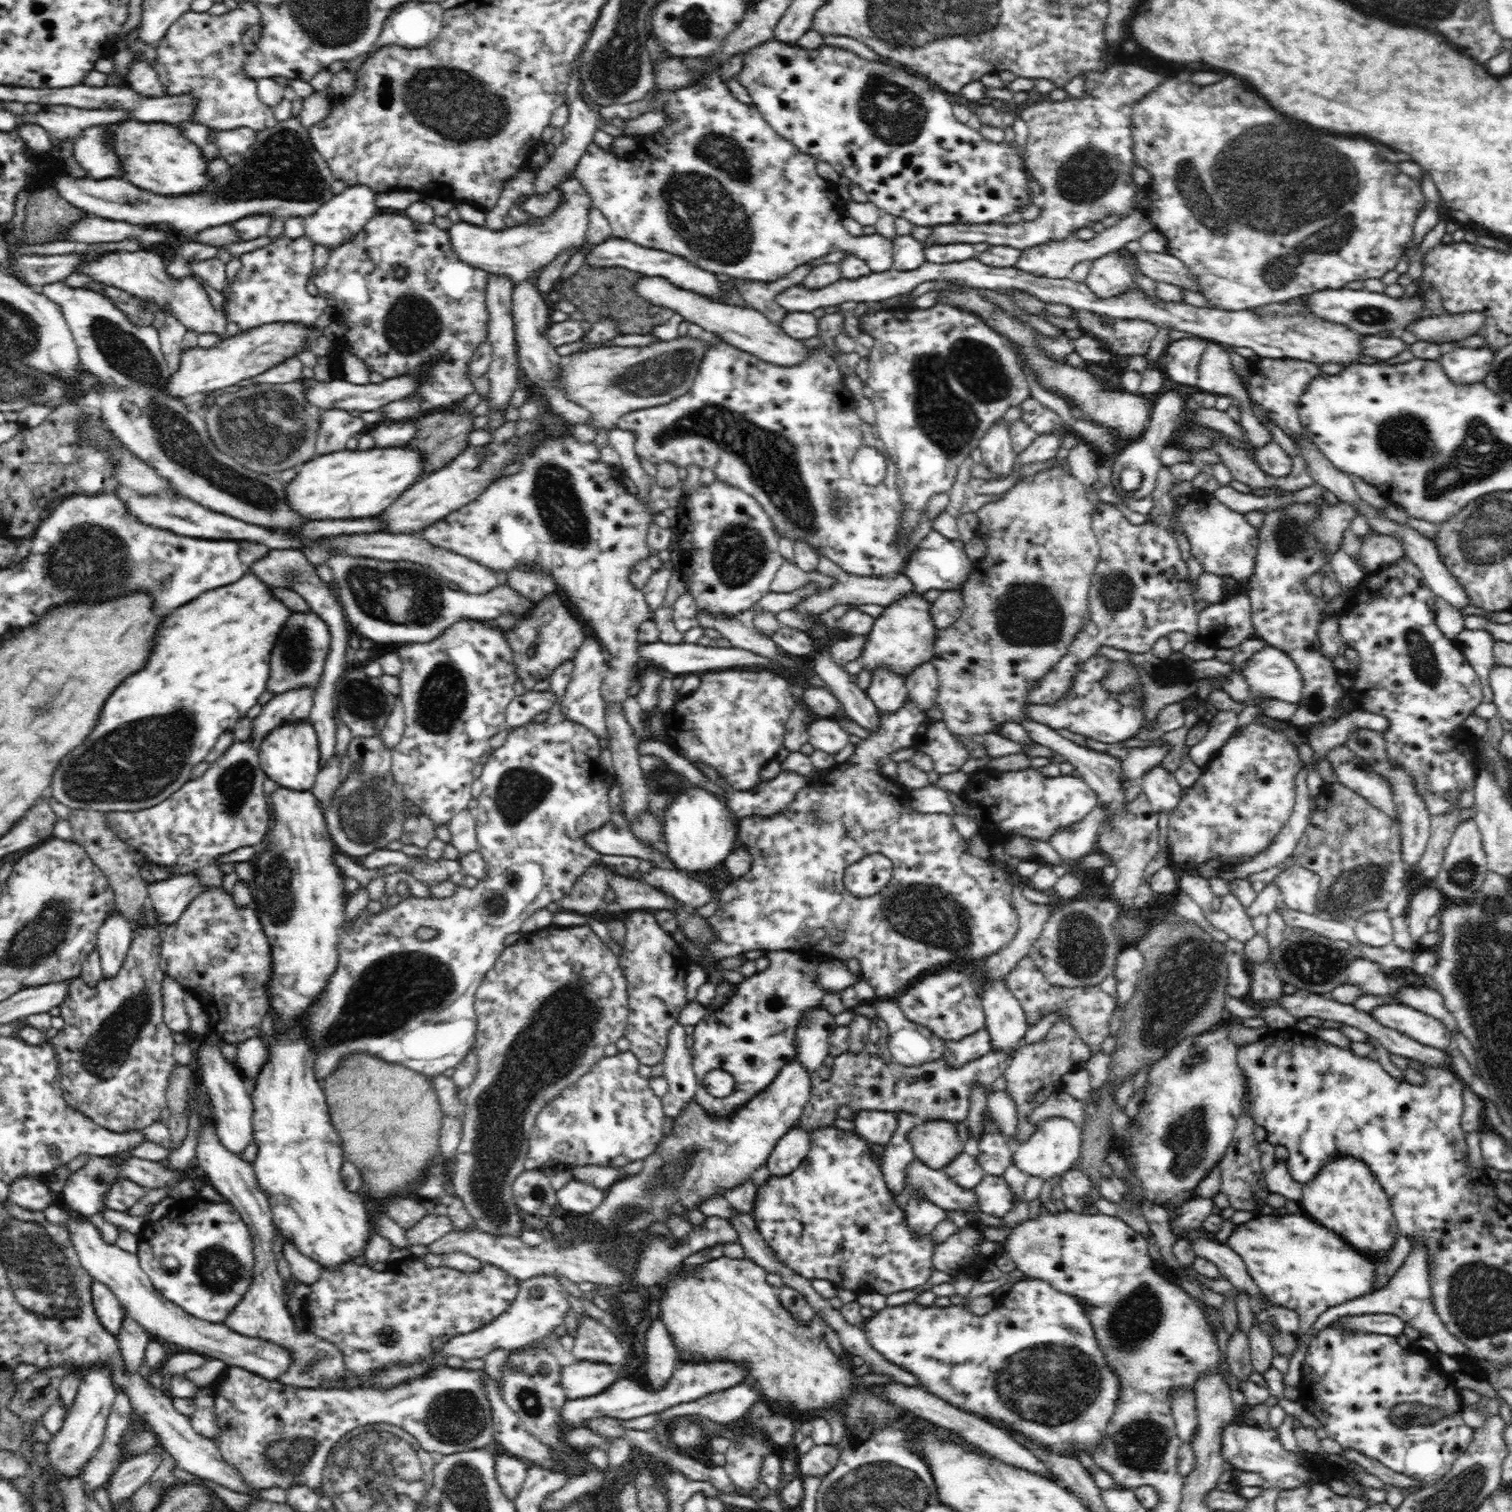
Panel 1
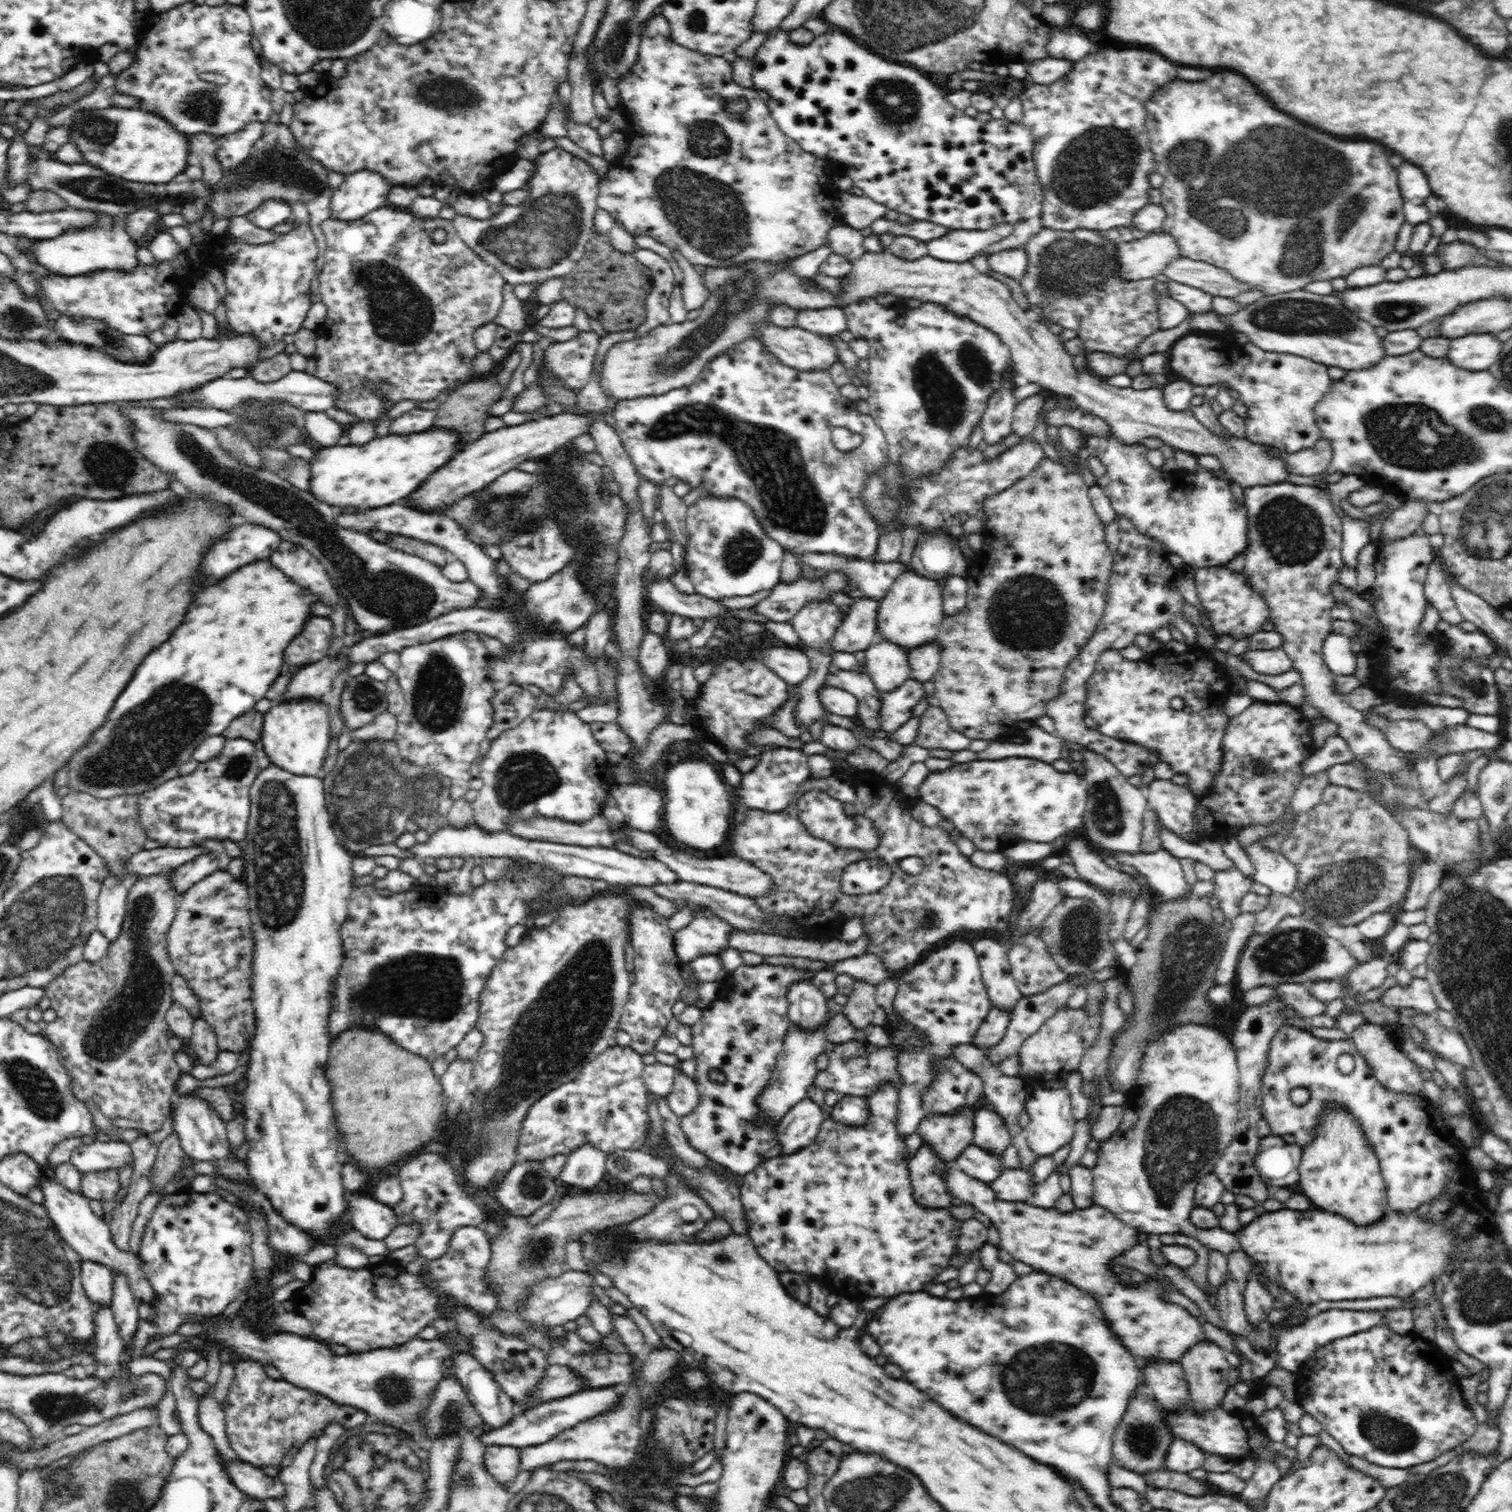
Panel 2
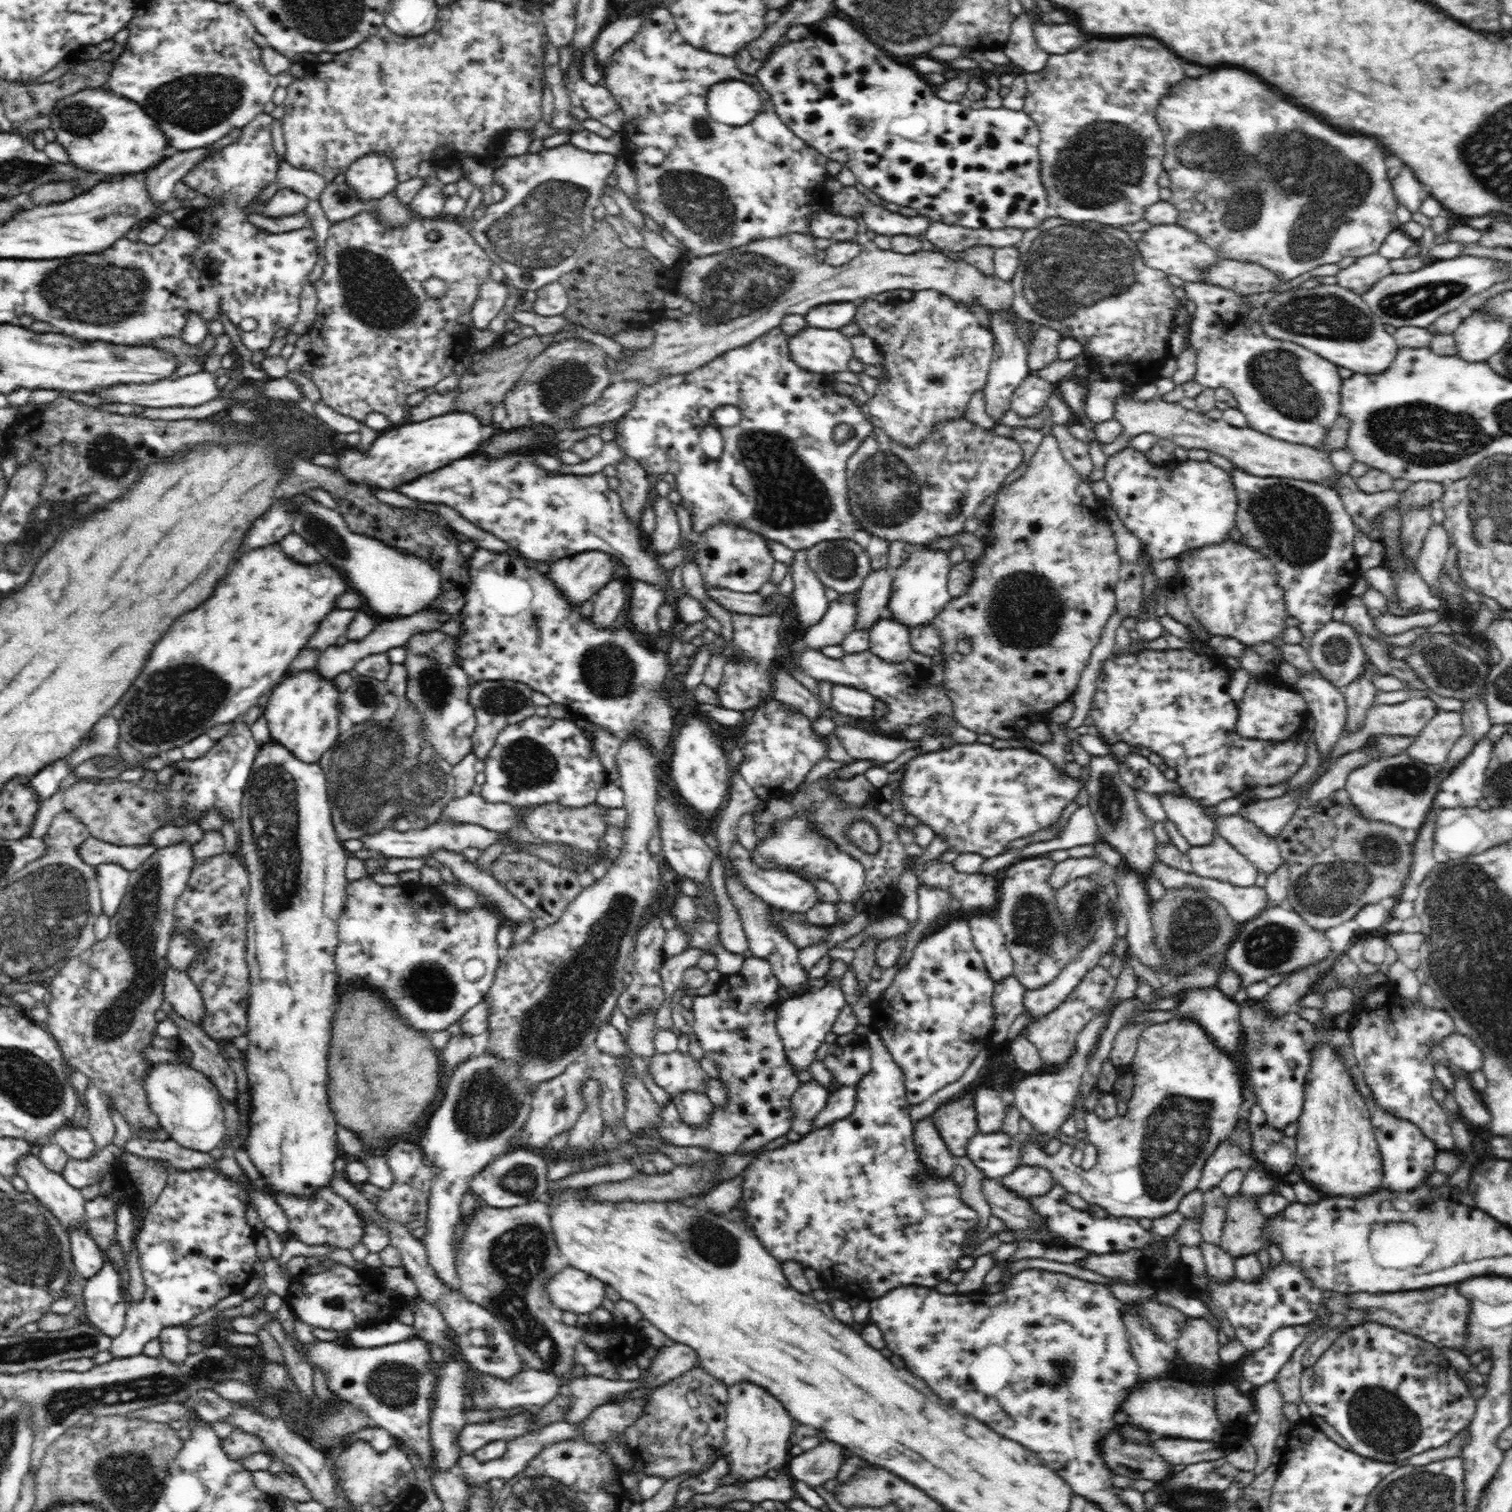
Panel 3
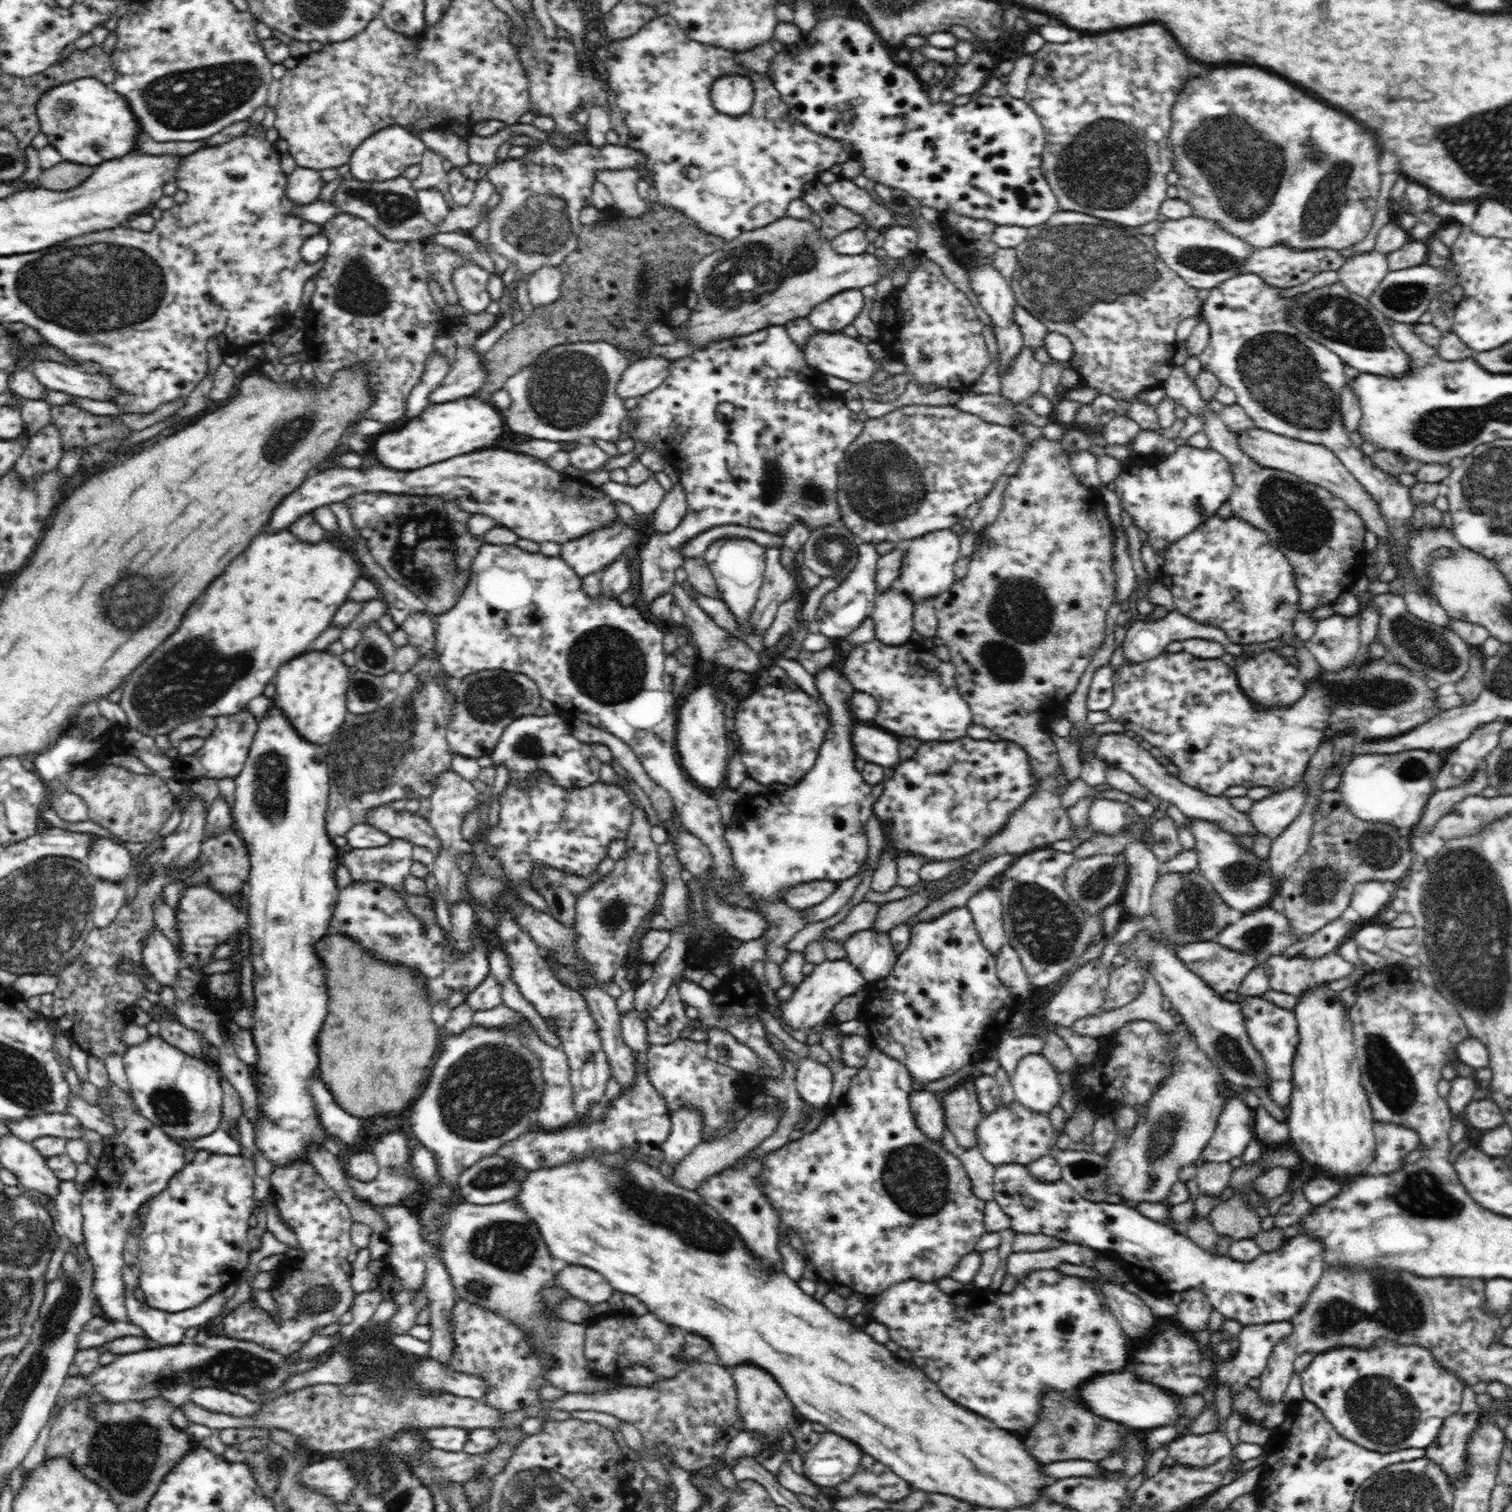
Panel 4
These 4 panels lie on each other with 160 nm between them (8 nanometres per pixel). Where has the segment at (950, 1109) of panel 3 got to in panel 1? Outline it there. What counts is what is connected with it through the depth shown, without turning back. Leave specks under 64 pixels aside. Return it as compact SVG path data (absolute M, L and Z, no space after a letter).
M932 1119L923 1121L908 1136L915 1159L932 1169L950 1165L968 1142L970 1134L964 1121Z

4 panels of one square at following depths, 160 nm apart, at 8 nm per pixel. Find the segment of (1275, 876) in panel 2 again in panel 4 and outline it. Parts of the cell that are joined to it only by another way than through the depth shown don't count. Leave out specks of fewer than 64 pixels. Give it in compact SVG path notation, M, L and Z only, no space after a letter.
M1115 733L1101 736L1096 744L1095 755L1098 760L1105 762L1107 765L1113 764L1120 770L1125 770L1128 774L1131 774L1147 791L1156 795L1160 801L1166 801L1170 805L1176 806L1185 816L1216 823L1224 832L1229 832L1233 836L1249 834L1254 837L1259 834L1258 830L1252 825L1250 817L1246 813L1234 809L1230 799L1209 796L1196 788L1183 784L1177 776L1170 775L1166 771L1166 767L1160 765L1158 760L1150 755L1147 747L1141 745L1137 738L1128 738L1123 734Z

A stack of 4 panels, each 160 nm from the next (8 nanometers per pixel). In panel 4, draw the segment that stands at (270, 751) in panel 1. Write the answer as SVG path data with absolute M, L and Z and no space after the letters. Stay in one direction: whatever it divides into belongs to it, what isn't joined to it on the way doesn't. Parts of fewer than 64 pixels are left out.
M330 651L303 653L285 663L274 678L276 693L271 698L296 733L312 744L327 744L344 725L347 716L346 694L351 673L349 667Z

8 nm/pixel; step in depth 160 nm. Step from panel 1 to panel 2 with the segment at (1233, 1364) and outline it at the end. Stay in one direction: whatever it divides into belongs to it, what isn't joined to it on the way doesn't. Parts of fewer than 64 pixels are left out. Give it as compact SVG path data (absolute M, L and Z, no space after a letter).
M1229 1276L1226 1285L1217 1289L1216 1297L1219 1302L1217 1309L1220 1318L1224 1321L1226 1332L1231 1337L1235 1334L1247 1339L1246 1326L1248 1326L1248 1321L1243 1303L1244 1286L1245 1284L1242 1283L1234 1283L1234 1280Z

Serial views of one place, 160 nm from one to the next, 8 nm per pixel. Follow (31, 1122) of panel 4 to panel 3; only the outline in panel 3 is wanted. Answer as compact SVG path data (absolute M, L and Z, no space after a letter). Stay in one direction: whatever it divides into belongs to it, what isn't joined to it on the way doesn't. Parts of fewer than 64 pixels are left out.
M66 1124L60 1131L51 1134L50 1141L59 1145L69 1159L80 1161L92 1159L96 1153L96 1144L87 1129L79 1126L73 1128Z

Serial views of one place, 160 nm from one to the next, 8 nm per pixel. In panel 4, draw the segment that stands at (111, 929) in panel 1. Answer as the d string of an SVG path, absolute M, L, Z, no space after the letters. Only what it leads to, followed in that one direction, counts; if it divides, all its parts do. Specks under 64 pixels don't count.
M94 834L85 863L96 878L108 882L124 882L134 872L130 857L124 845Z

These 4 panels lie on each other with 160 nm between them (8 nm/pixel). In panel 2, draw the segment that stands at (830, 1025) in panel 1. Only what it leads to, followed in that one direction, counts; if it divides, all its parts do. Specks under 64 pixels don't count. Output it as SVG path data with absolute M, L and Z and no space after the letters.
M812 980L794 982L788 988L788 1016L791 1024L797 1024L806 1032L820 1028L831 1018L826 1005L826 997Z

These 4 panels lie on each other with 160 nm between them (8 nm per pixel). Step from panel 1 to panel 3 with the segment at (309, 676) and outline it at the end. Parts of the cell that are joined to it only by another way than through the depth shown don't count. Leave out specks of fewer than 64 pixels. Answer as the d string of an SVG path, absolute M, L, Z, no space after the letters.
M335 608L330 611L326 616L326 620L322 620L318 630L308 639L306 644L308 648L324 651L329 647L335 647L336 640L347 632L347 628L355 614L355 609L342 610Z

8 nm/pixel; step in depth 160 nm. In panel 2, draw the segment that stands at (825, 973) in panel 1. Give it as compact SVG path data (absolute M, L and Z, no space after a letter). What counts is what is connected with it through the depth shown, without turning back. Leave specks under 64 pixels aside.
M875 954L839 960L832 964L829 970L837 974L847 974L855 980L865 980L870 984L880 984L890 976L885 969L884 963Z

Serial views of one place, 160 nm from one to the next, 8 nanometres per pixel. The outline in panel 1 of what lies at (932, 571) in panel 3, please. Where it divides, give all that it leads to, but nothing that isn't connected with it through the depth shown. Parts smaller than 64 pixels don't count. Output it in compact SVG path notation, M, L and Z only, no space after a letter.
M914 592L894 600L890 606L882 606L882 614L874 620L874 626L864 643L864 650L859 657L866 670L872 672L881 667L888 667L892 673L900 677L908 677L914 668L930 663L934 654L934 643L938 630L930 616L931 604L922 597L922 593Z

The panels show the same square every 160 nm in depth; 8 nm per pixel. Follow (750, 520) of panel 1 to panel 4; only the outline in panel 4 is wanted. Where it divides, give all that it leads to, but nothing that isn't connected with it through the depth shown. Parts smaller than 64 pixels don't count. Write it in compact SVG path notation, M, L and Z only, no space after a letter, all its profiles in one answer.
M724 537L715 540L708 546L703 554L703 559L708 563L708 568L714 577L716 587L720 591L720 600L724 601L735 616L741 630L757 634L751 624L749 616L756 604L760 587L765 573L765 548L753 540Z

